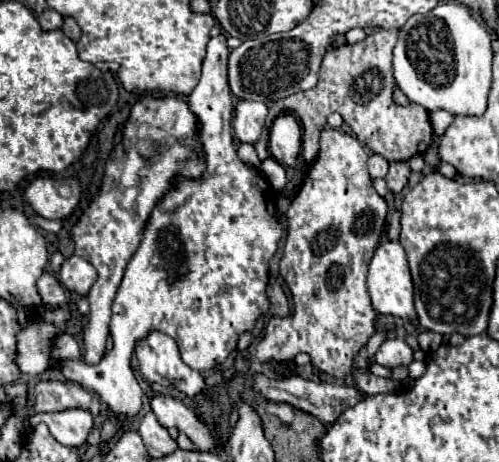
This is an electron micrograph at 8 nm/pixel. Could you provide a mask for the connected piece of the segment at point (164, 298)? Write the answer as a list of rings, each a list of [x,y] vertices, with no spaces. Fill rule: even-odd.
[[[217,35],[207,43],[207,57],[203,61],[203,75],[189,95],[187,103],[197,119],[197,143],[201,143],[201,157],[205,159],[205,171],[199,179],[179,175],[173,187],[165,193],[159,205],[153,209],[141,245],[125,269],[125,277],[119,285],[117,297],[113,301],[111,317],[111,339],[113,349],[103,355],[97,365],[85,365],[81,359],[61,359],[59,371],[65,379],[79,383],[85,389],[99,393],[99,397],[109,405],[109,409],[119,417],[135,417],[141,411],[141,387],[135,381],[131,369],[133,345],[137,339],[145,337],[149,331],[163,331],[171,335],[181,351],[181,359],[195,371],[211,369],[227,359],[227,355],[237,347],[237,339],[245,331],[253,331],[255,321],[269,311],[267,299],[267,277],[269,261],[277,251],[283,227],[275,215],[273,189],[259,169],[245,165],[231,139],[231,119],[233,119],[233,99],[227,83],[227,43],[225,35]],[[161,251],[173,251],[165,257]]]

